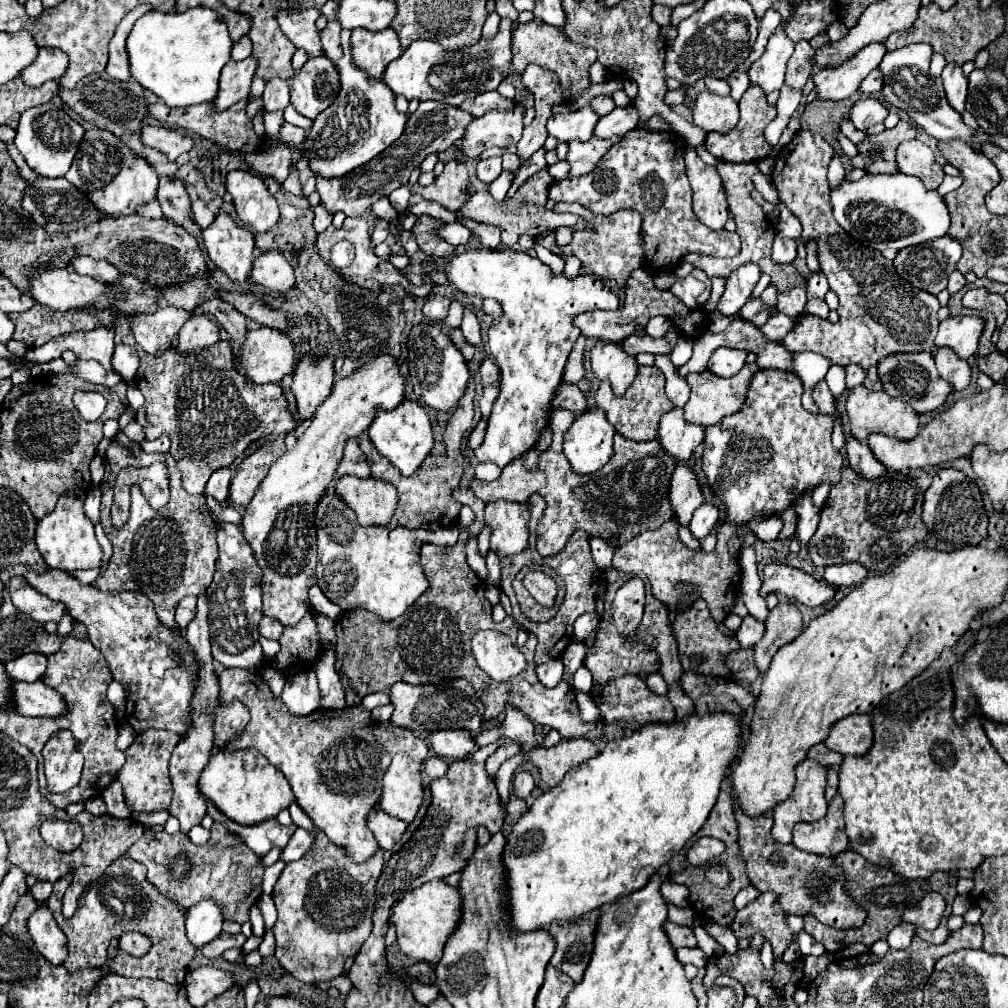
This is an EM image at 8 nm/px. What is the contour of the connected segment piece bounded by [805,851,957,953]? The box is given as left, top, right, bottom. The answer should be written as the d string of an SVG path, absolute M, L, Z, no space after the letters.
M843 851L839 857L835 857L835 861L837 861L837 865L843 867L843 871L847 875L847 883L845 883L847 893L855 899L857 905L861 905L867 911L867 921L859 929L831 929L831 927L819 923L813 915L805 915L805 931L813 939L817 939L817 943L825 945L829 953L837 953L837 951L841 951L841 947L845 949L851 943L873 945L879 939L887 939L889 931L901 923L903 911L913 907L913 905L917 905L923 899L923 895L929 893L929 891L937 891L937 893L941 893L945 897L945 901L947 901L945 919L951 915L951 905L953 905L953 901L957 897L957 889L955 889L957 887L957 875L955 873L947 875L947 873L937 871L929 879L905 879L905 877L895 875L887 867L879 867L879 865L873 865L873 863L865 861L855 851Z

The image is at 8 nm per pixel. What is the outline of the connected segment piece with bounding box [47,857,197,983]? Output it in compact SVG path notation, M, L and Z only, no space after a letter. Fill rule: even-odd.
M119 857L115 863L107 867L107 871L85 891L85 899L79 901L79 907L71 919L61 915L63 893L71 883L71 875L61 877L53 883L53 893L47 901L57 925L67 935L67 949L69 955L65 959L67 971L77 971L85 967L103 967L109 965L113 973L127 975L127 977L149 977L149 979L163 979L167 983L183 983L189 971L189 965L197 953L191 947L191 941L185 933L185 911L171 899L159 895L159 889L147 881L147 867L133 861L131 857ZM125 931L143 931L153 939L151 951L143 959L133 959L125 953L113 963L107 963L107 947L113 937L121 937Z

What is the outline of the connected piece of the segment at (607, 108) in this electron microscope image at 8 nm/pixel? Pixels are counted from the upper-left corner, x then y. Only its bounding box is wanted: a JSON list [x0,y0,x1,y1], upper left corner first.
[591,95,613,115]

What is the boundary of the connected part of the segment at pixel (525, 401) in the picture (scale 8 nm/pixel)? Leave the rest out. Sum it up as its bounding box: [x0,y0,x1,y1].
[447,247,620,467]

